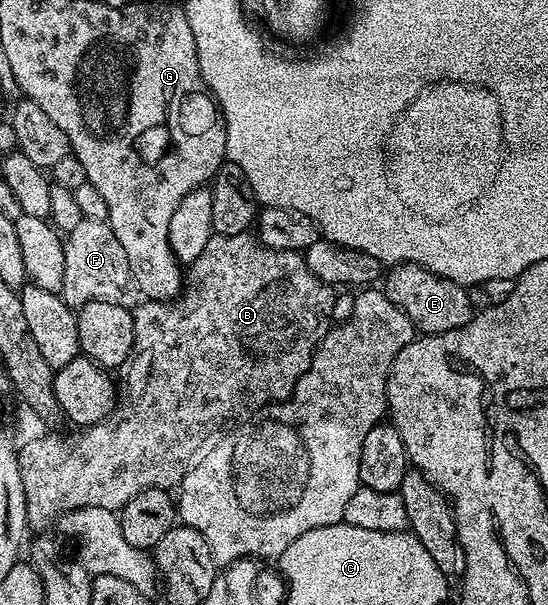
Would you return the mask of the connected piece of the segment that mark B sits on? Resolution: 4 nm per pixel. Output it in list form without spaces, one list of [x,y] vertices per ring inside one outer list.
[[[245,232],[243,234],[213,234],[210,240],[206,240],[206,248],[202,248],[201,254],[198,255],[198,260],[194,260],[190,263],[190,270],[192,270],[192,275],[187,275],[186,286],[187,289],[183,291],[181,297],[170,301],[170,302],[154,302],[151,300],[141,301],[140,305],[132,310],[132,319],[134,320],[134,344],[132,345],[132,356],[128,359],[126,363],[126,369],[123,371],[124,383],[121,381],[118,386],[118,397],[116,399],[116,405],[111,407],[107,411],[108,414],[101,417],[93,426],[81,429],[80,434],[77,438],[59,438],[56,434],[48,434],[45,438],[32,438],[28,443],[21,445],[18,449],[18,469],[22,472],[22,488],[26,488],[26,512],[28,513],[28,525],[33,531],[44,532],[44,529],[48,526],[48,521],[59,519],[61,514],[68,514],[72,510],[77,510],[78,508],[106,508],[113,512],[119,511],[122,507],[128,503],[131,498],[138,496],[138,492],[142,492],[146,488],[158,488],[159,490],[168,490],[169,488],[179,487],[180,481],[184,478],[184,473],[187,472],[190,463],[193,461],[194,455],[201,449],[200,441],[207,436],[208,430],[212,430],[228,413],[231,412],[235,406],[256,406],[259,407],[261,404],[275,404],[278,402],[284,402],[287,398],[292,397],[294,388],[296,387],[296,382],[299,378],[308,371],[310,364],[312,363],[312,357],[316,355],[316,349],[320,347],[320,342],[326,337],[330,329],[330,316],[332,309],[334,308],[335,298],[337,296],[337,291],[331,286],[325,286],[323,282],[318,280],[318,276],[314,276],[308,270],[308,265],[304,259],[303,253],[297,251],[282,251],[282,250],[272,250],[270,247],[266,247],[257,240],[251,233]]]

